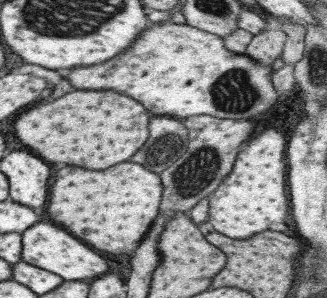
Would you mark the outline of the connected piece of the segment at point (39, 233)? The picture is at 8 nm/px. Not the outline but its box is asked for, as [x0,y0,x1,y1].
[22,222,107,280]

